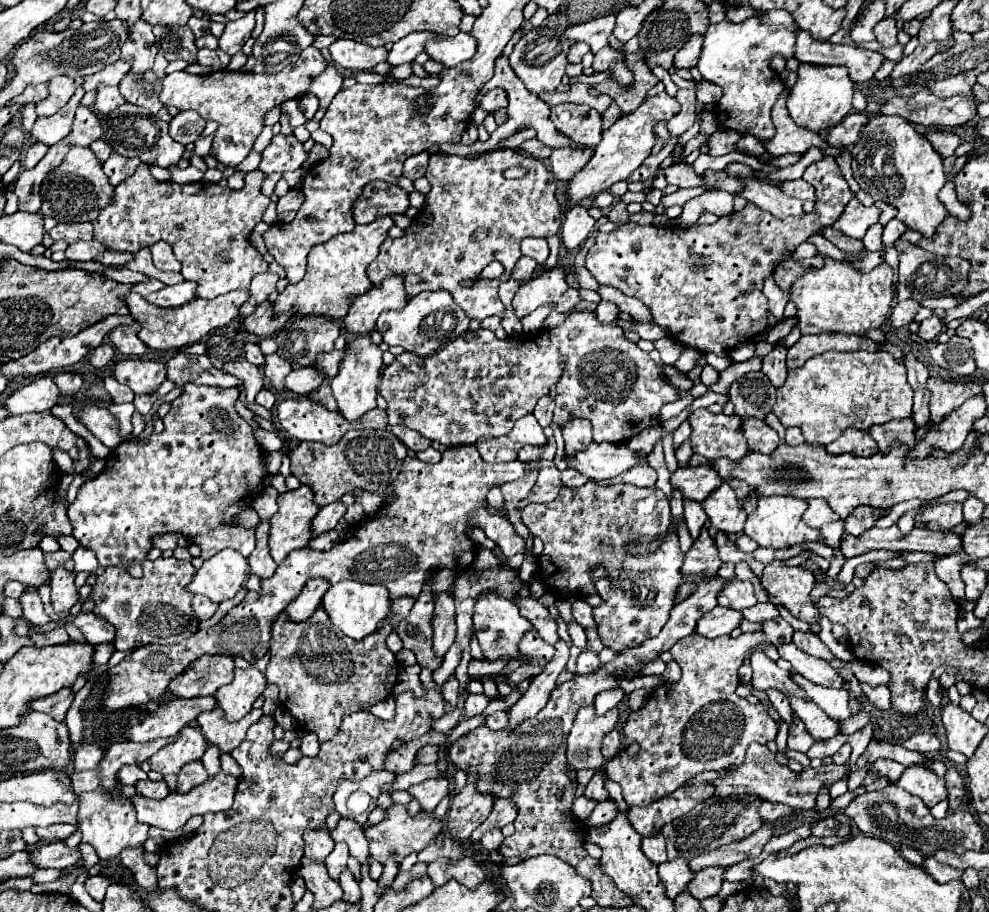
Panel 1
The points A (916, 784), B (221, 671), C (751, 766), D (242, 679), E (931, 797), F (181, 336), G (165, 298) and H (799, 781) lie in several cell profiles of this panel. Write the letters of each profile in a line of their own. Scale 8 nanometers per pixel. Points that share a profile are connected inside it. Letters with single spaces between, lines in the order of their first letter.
A E
B
C H
D
F
G

